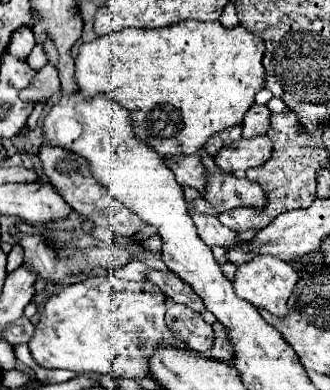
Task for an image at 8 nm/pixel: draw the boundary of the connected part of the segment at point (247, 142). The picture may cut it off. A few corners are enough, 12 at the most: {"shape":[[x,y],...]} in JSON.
{"shape":[[268,135],[240,139],[214,159],[224,171],[248,171],[272,157]]}

